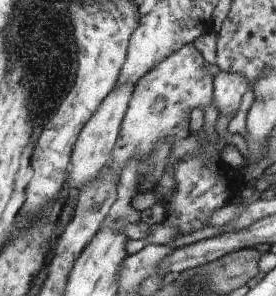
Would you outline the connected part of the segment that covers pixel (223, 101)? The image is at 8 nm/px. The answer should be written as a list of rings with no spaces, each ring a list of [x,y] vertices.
[[[221,68],[215,75],[215,101],[221,115],[234,116],[240,110],[240,102],[250,89],[251,82],[236,68]]]

